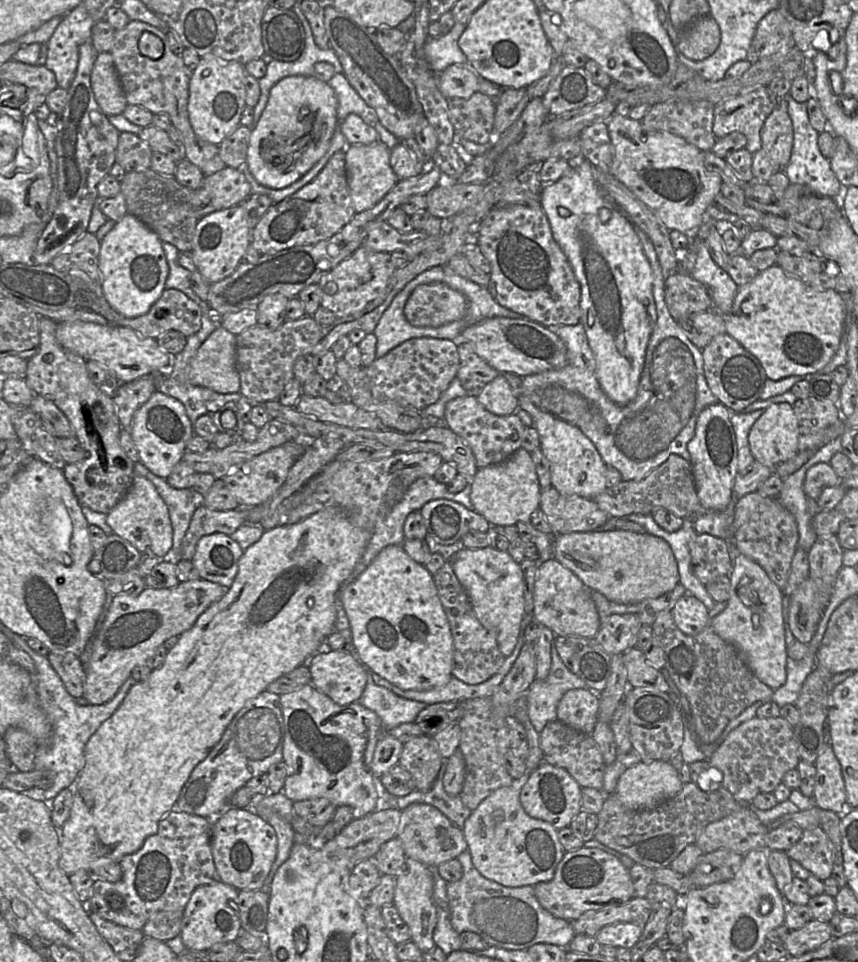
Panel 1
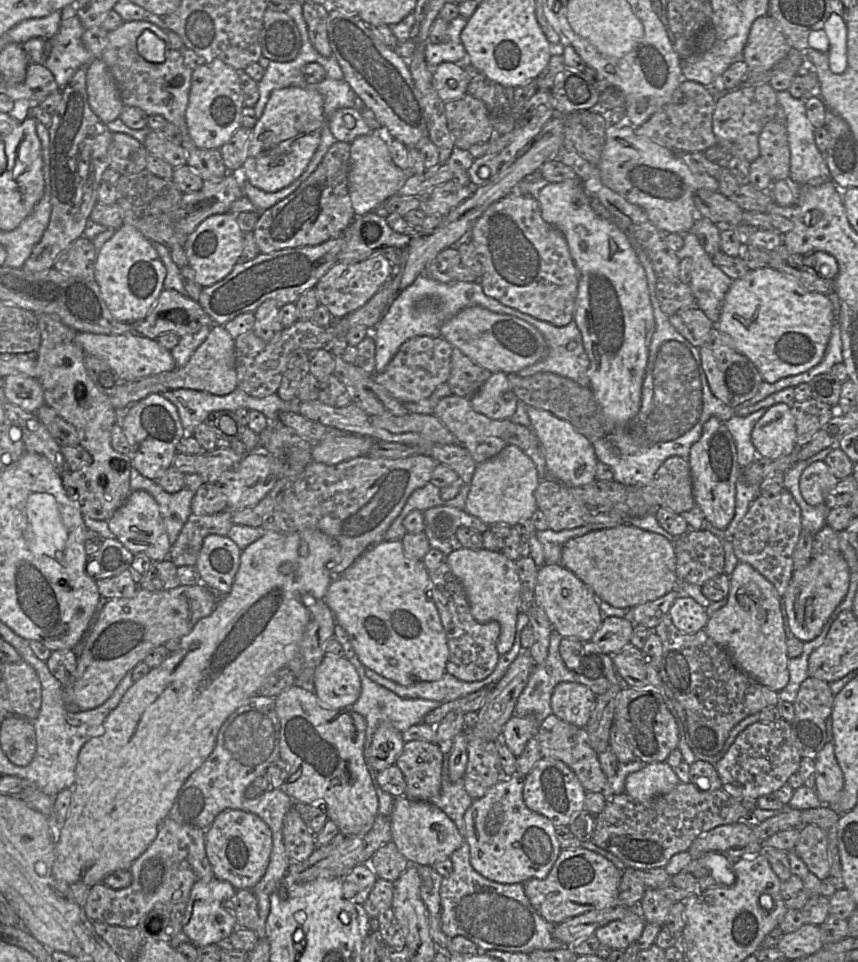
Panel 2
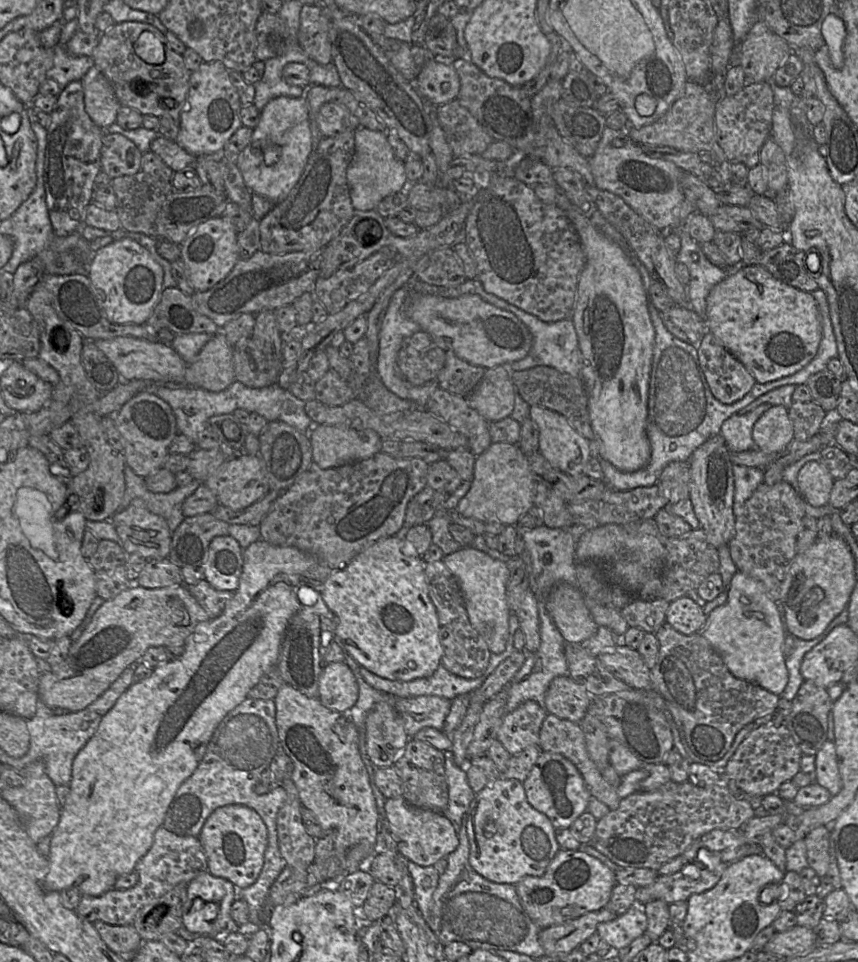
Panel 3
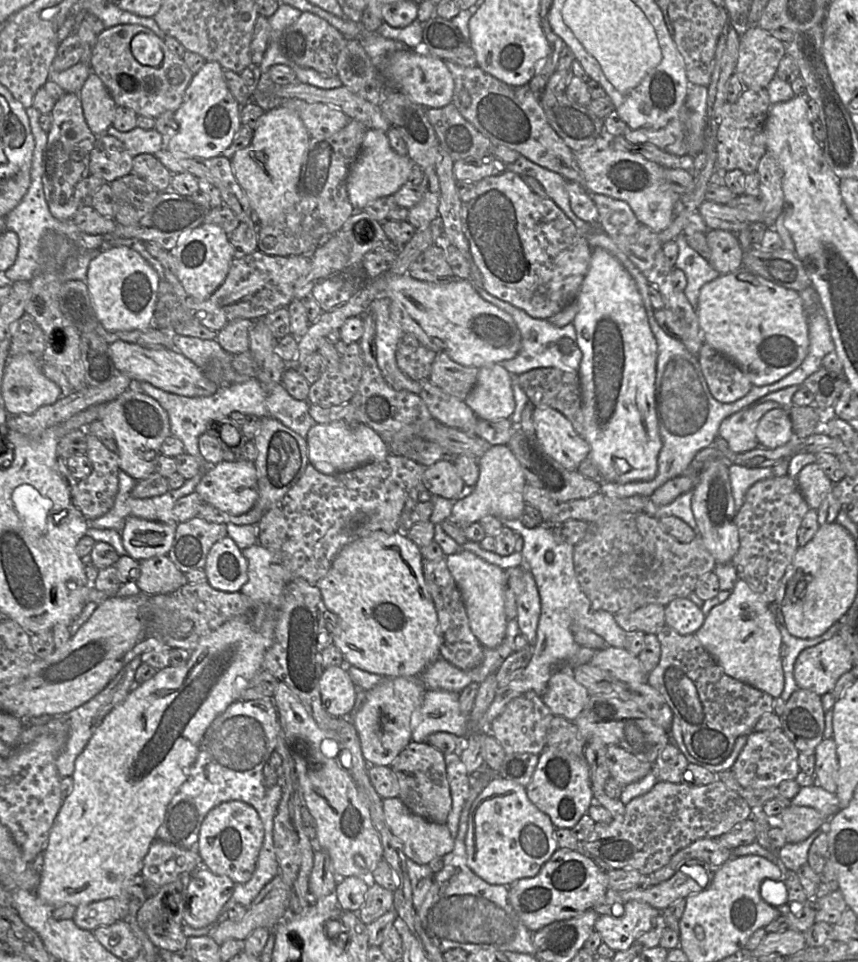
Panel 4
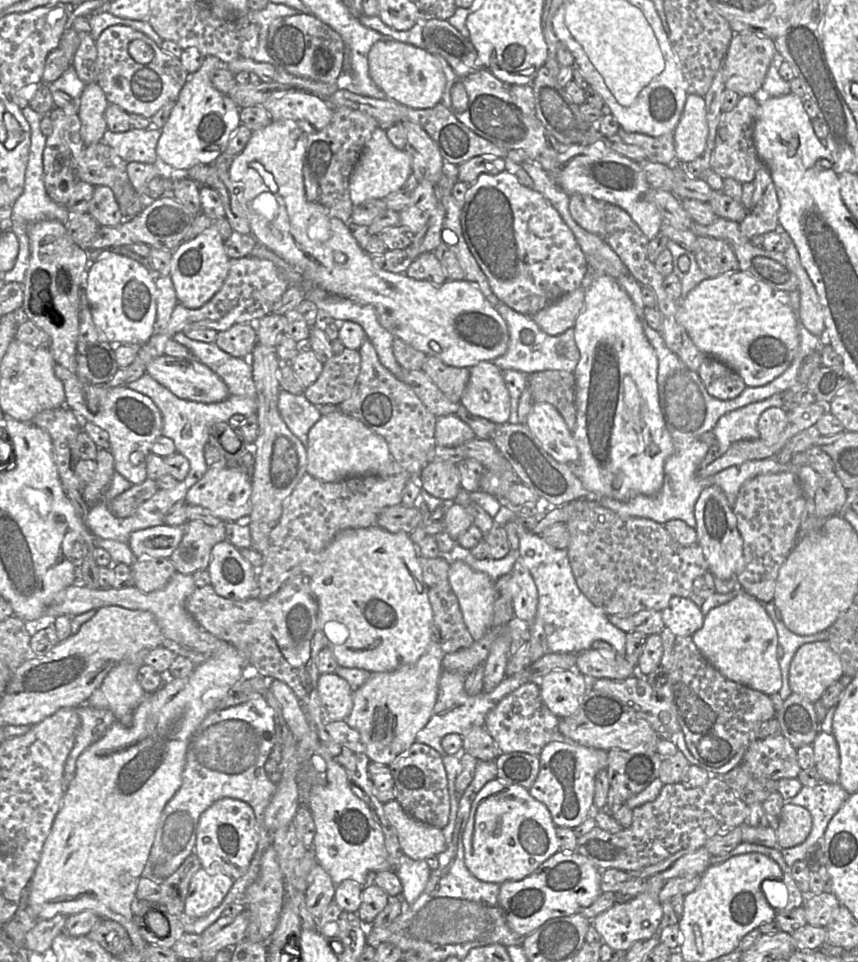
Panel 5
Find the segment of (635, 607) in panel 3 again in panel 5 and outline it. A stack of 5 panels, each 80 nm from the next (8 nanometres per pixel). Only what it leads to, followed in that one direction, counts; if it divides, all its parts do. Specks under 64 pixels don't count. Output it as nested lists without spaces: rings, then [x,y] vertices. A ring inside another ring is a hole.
[[[642,610],[634,614],[607,615],[611,624],[625,633],[641,632],[648,635],[660,634],[665,627],[661,611]]]

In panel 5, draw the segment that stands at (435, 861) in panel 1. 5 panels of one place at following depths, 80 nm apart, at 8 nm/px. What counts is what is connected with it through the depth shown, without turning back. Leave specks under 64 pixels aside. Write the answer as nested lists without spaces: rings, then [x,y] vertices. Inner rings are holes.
[[[397,802],[383,804],[384,816],[395,831],[404,855],[426,860],[444,852],[448,844],[442,829],[421,823],[409,816]]]

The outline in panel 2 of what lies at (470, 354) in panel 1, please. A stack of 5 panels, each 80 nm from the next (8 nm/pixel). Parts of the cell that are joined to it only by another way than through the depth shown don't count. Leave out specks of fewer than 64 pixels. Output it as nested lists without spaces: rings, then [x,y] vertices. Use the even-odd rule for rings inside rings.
[[[453,348],[447,384],[453,395],[471,398],[492,372],[477,365],[459,349]]]

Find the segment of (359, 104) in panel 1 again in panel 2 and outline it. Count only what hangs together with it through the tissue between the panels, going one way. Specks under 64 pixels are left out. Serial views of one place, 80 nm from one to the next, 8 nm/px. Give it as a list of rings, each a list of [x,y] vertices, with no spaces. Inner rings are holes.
[[[325,78],[312,86],[323,97],[324,116],[326,120],[340,108],[355,108],[357,95],[344,79],[335,80]]]

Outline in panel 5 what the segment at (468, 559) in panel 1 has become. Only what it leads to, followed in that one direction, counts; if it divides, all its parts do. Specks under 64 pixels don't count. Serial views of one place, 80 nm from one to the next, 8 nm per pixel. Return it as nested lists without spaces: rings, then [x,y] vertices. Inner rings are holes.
[[[460,560],[450,563],[448,578],[470,635],[480,640],[492,627],[497,580]]]

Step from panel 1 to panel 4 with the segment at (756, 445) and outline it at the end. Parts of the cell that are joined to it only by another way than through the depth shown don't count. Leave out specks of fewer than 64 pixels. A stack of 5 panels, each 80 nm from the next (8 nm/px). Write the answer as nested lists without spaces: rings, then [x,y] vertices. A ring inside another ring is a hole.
[[[774,408],[759,420],[755,435],[760,446],[774,449],[786,444],[794,436],[788,408]]]

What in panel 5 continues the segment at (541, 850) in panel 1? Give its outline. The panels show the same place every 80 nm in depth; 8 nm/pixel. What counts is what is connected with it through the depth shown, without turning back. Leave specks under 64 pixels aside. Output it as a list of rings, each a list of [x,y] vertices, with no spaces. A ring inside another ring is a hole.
[[[492,779],[477,793],[471,805],[463,834],[465,866],[483,882],[500,885],[506,881],[522,880],[560,850],[555,828],[547,807],[532,797],[526,788]]]

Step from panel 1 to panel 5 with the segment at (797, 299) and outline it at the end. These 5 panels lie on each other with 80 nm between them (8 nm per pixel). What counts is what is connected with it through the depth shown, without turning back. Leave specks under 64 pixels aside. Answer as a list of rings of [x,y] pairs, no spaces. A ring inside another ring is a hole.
[[[741,270],[701,281],[684,299],[679,298],[675,317],[702,353],[732,368],[749,387],[763,386],[781,375],[791,364],[799,346],[797,319],[789,292],[775,289]]]

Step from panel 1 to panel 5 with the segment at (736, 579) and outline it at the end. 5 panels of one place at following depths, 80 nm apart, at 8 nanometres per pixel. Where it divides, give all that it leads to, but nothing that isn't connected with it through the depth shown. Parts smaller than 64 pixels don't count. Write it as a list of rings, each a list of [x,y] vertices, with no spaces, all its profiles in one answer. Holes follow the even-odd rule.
[[[742,588],[731,601],[712,608],[705,615],[703,626],[691,637],[706,660],[724,677],[768,696],[780,691],[782,675],[775,625],[763,604]]]

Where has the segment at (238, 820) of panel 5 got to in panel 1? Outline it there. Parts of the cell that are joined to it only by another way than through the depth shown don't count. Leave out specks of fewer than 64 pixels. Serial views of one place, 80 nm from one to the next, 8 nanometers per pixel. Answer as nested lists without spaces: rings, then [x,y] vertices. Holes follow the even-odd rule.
[[[228,808],[212,819],[211,850],[218,878],[238,891],[263,887],[277,854],[274,828],[248,809]]]

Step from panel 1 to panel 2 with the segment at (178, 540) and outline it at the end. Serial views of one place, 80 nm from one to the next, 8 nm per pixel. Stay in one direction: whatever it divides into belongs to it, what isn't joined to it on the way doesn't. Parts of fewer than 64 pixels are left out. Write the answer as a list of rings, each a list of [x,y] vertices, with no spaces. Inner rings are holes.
[[[132,466],[130,474],[131,491],[144,490],[156,500],[171,545],[177,540],[182,528],[192,514],[191,502],[196,492],[183,488],[176,493],[166,492],[155,480],[142,476]]]

